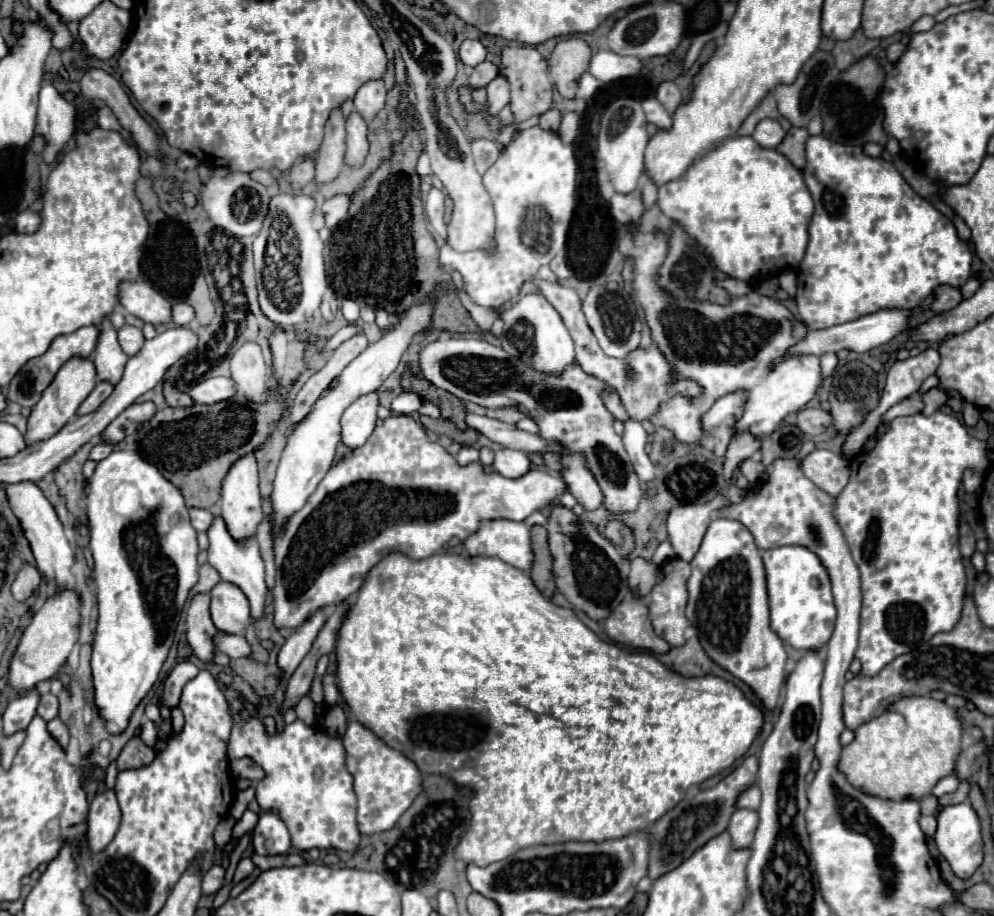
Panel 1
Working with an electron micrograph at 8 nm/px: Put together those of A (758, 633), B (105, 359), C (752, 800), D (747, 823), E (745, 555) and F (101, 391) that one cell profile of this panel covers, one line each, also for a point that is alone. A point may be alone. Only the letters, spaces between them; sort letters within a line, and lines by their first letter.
A E
B
C
D
F

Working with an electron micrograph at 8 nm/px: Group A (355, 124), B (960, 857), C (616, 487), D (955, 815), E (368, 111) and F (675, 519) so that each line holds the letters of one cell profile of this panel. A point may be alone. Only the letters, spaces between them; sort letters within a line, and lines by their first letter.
A
B D
C
E
F

